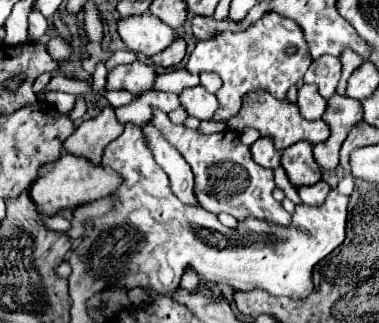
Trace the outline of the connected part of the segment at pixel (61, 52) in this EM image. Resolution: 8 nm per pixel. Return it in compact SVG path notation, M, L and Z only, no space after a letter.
M52 37L46 47L48 47L52 59L56 59L56 61L64 61L70 55L70 45L64 39L60 39L60 37Z

